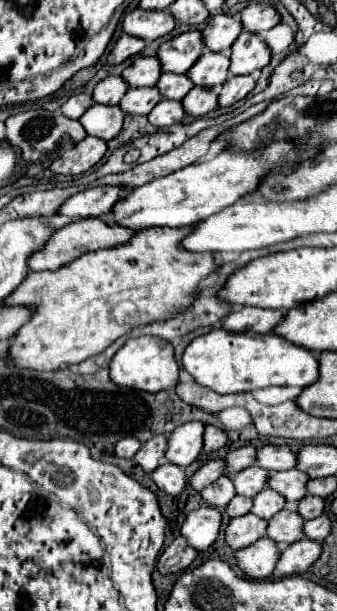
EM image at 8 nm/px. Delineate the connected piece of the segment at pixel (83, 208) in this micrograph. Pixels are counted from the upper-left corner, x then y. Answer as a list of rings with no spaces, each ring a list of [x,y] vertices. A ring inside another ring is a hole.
[[[95,186],[87,188],[75,196],[71,196],[61,208],[59,214],[63,216],[79,216],[79,218],[89,218],[89,216],[107,216],[115,202],[123,198],[127,192],[125,186]]]

